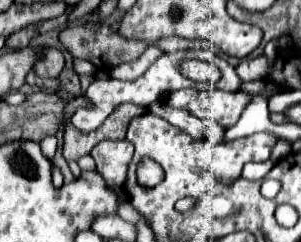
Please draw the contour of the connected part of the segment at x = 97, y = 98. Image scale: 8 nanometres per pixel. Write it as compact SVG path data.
M178 50L176 54L162 54L146 72L144 76L136 78L134 82L118 82L118 80L94 80L90 84L90 88L86 90L86 96L92 100L92 108L80 108L72 118L70 122L74 122L74 128L82 130L82 132L92 132L96 130L112 112L114 108L118 108L120 104L138 104L138 106L150 106L152 102L158 100L158 96L166 90L176 90L176 88L196 88L196 90L204 90L204 84L200 82L194 82L186 76L180 76L180 62L184 60L204 60L204 62L210 62L210 64L216 64L220 70L222 70L222 80L216 84L216 88L222 88L222 90L232 90L236 92L242 82L238 80L238 74L234 72L234 66L230 66L224 58L218 58L214 52L206 52L206 50Z

